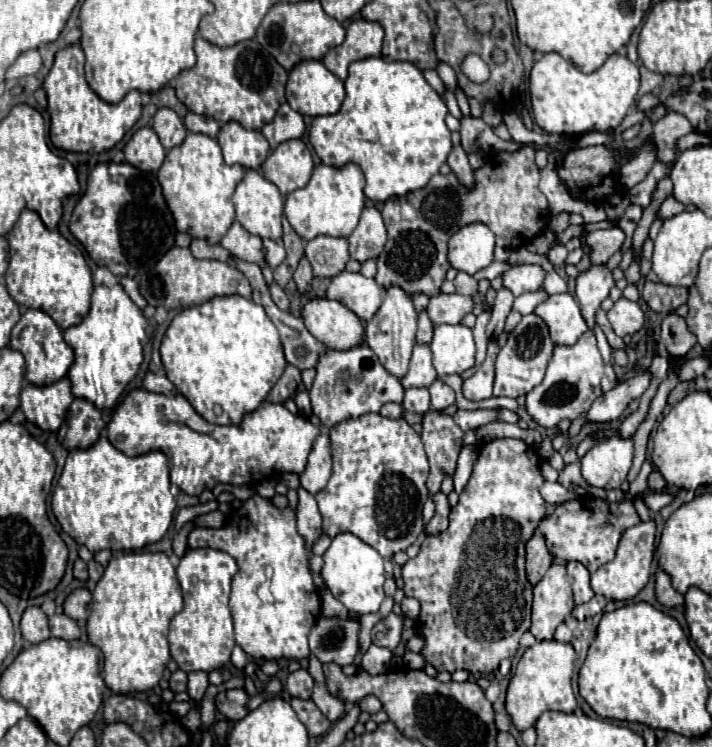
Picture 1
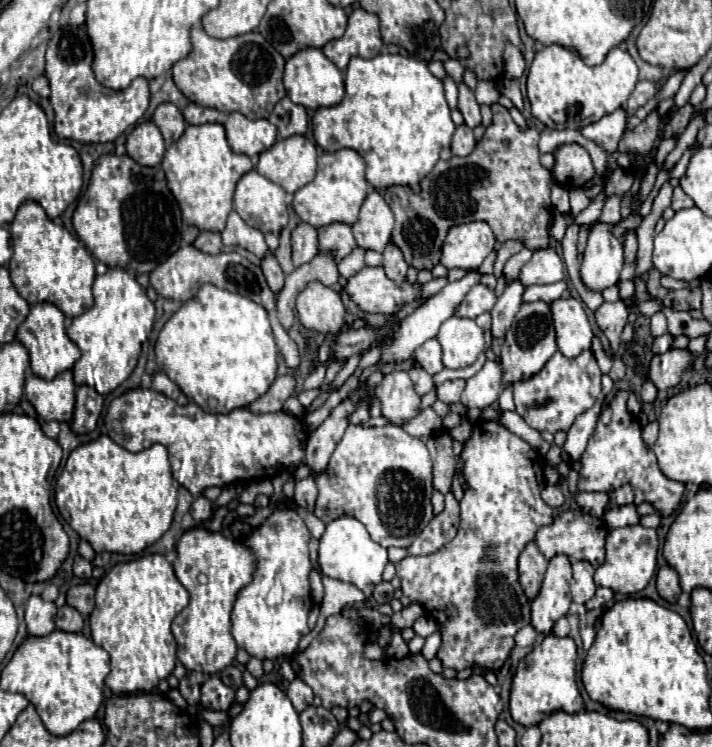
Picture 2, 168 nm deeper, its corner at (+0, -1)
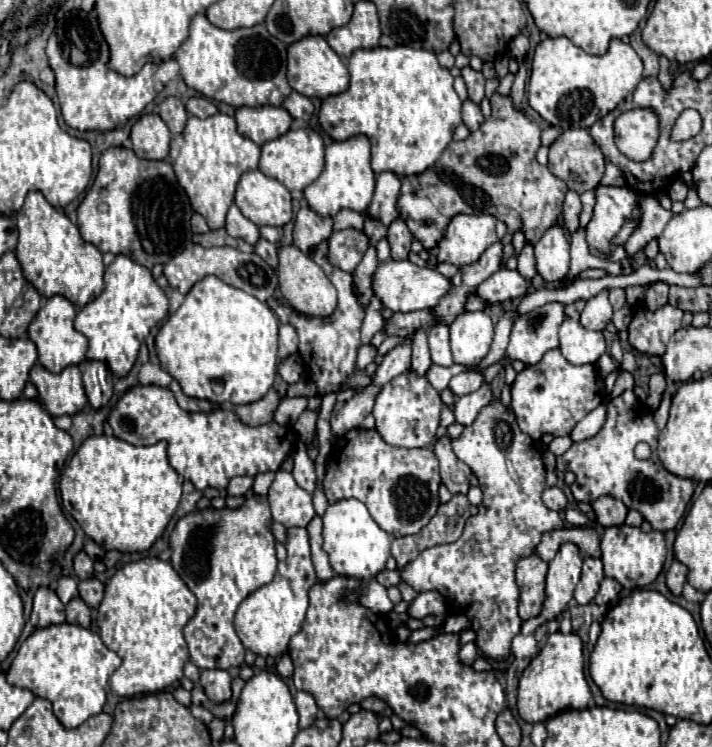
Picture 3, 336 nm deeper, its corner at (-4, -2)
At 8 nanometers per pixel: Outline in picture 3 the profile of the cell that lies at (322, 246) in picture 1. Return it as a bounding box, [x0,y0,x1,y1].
[332,209,364,231]

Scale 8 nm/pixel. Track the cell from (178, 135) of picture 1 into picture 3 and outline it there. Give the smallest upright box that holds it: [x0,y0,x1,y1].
[158,97,188,135]

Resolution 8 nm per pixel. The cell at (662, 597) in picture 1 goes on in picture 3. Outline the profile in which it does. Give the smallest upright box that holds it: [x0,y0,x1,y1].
[666,561,688,595]

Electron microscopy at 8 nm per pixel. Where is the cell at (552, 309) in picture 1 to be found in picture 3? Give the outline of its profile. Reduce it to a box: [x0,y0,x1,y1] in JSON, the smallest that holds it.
[560,301,606,365]

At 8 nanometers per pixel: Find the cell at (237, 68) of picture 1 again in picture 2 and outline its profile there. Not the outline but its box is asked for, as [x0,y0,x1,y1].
[172,24,286,120]

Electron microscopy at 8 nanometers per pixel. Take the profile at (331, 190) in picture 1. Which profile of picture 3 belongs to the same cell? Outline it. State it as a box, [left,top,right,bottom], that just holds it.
[304,135,374,217]

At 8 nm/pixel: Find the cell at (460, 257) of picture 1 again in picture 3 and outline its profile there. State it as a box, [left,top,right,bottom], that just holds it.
[438,215,496,267]

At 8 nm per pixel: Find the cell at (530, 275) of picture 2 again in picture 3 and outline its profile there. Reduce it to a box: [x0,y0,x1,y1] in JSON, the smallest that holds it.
[534,225,570,283]

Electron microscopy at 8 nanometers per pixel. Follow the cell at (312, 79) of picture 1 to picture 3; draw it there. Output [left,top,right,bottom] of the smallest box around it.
[288,37,348,99]

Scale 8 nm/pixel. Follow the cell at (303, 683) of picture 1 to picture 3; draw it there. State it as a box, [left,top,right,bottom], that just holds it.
[294,691,318,727]

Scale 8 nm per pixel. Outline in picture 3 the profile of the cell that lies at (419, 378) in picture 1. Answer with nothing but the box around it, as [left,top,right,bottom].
[428,325,454,367]

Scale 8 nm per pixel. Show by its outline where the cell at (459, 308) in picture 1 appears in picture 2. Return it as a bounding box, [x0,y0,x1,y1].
[456,284,496,318]

